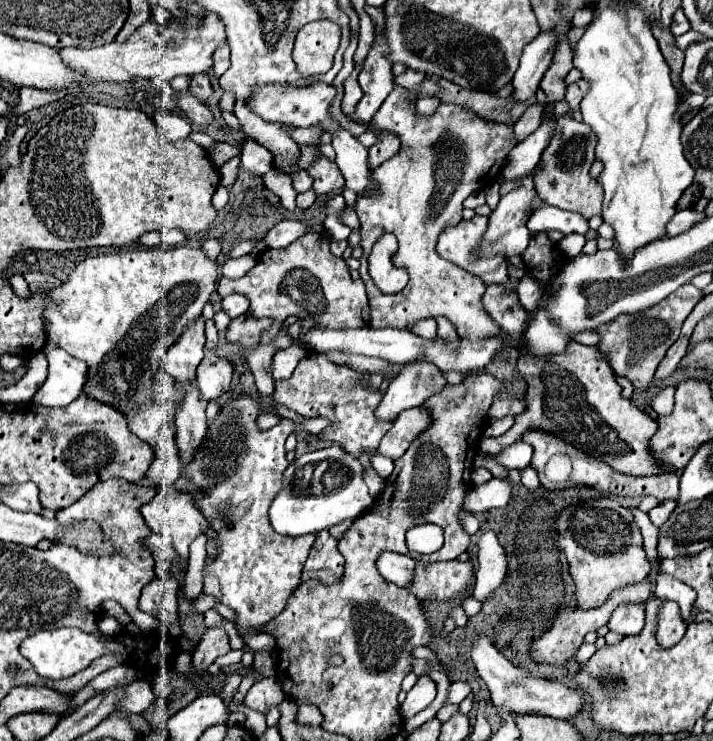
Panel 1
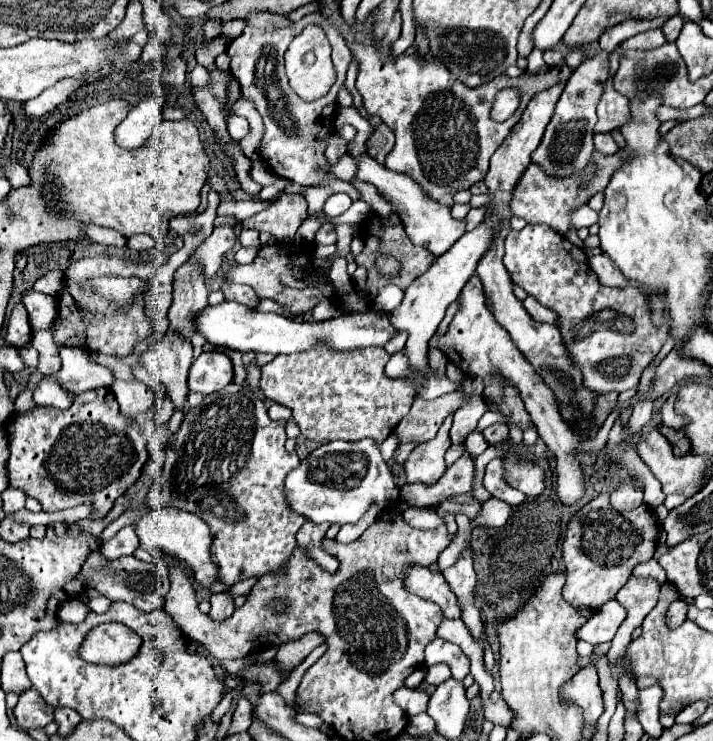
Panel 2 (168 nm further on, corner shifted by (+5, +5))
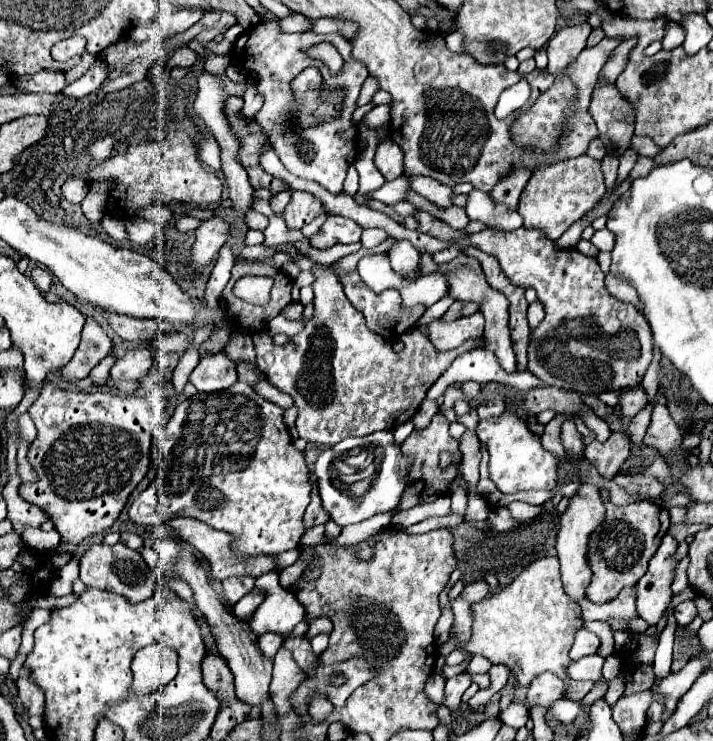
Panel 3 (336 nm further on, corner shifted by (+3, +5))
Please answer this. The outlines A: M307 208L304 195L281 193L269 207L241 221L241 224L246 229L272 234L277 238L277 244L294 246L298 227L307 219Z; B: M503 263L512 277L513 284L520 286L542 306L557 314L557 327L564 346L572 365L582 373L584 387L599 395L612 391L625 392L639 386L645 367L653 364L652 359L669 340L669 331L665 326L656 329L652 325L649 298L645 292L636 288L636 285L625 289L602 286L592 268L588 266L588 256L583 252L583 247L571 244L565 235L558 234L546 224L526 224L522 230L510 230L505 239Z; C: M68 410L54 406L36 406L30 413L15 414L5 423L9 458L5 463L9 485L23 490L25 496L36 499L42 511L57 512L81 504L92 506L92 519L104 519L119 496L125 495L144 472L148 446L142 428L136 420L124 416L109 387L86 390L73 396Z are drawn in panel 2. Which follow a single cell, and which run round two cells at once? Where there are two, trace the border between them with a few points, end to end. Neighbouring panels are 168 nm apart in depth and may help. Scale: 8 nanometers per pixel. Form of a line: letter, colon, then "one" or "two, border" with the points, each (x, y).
A: one
B: one
C: one

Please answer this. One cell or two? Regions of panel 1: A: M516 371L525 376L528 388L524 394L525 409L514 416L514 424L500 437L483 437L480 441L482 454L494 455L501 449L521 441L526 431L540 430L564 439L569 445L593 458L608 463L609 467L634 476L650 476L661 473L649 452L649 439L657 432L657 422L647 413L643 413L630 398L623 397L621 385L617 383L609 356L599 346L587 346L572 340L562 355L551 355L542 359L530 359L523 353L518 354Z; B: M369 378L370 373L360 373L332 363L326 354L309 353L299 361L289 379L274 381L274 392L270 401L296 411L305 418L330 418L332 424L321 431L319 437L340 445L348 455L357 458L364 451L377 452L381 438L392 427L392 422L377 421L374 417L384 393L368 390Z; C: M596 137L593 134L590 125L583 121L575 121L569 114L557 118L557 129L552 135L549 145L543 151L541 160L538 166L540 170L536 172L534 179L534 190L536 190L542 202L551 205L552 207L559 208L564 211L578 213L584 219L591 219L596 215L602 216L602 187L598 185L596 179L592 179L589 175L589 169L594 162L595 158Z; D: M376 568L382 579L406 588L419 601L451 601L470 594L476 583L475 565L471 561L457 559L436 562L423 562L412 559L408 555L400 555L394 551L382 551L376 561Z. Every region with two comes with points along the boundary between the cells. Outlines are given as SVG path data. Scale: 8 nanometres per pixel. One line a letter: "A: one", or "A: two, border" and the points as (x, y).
A: one
B: one
C: one
D: two, border (416, 560), (412, 576), (405, 585), (406, 587)

